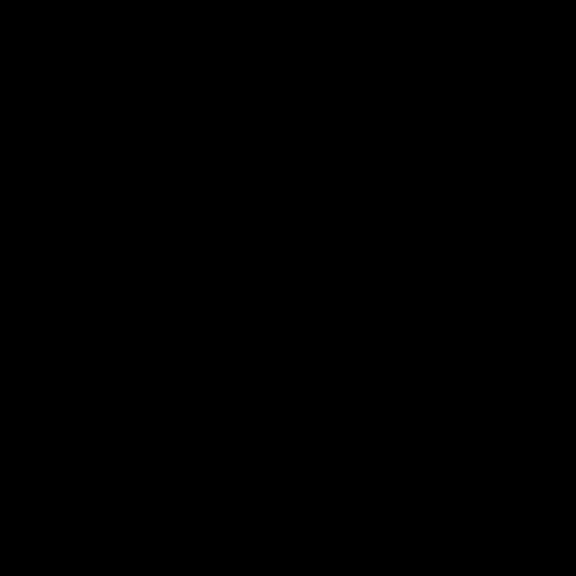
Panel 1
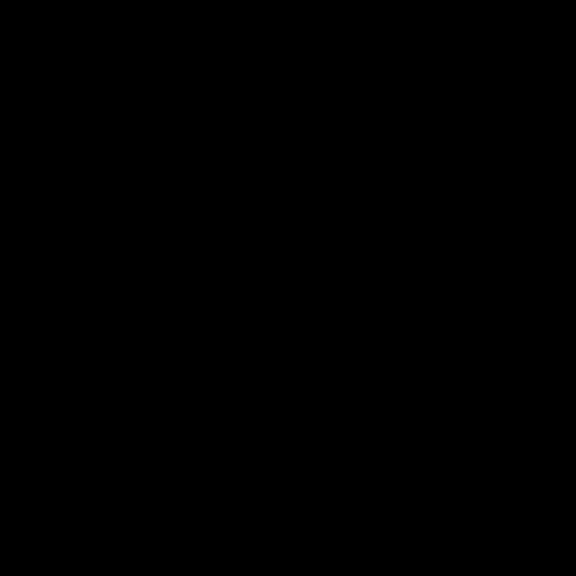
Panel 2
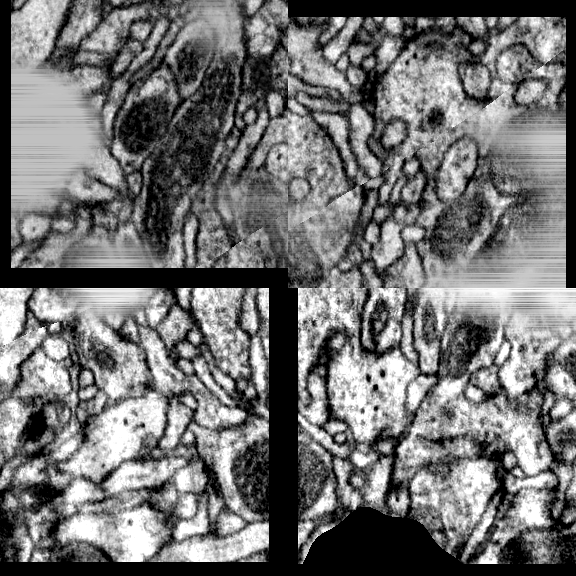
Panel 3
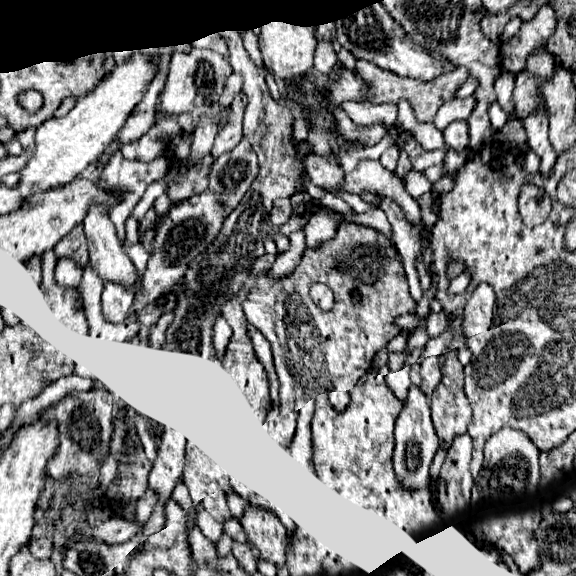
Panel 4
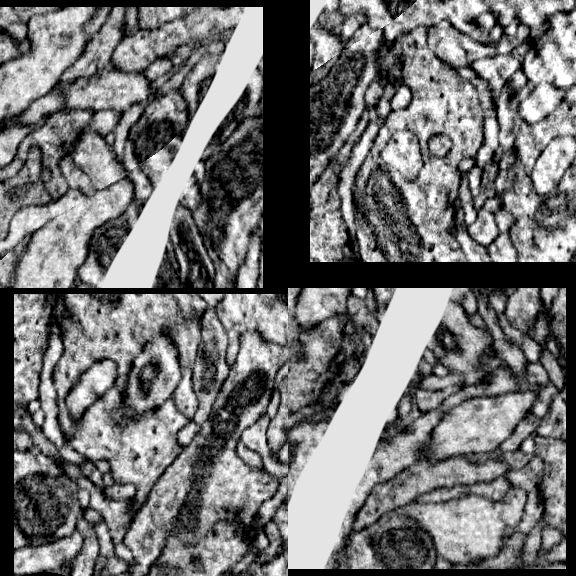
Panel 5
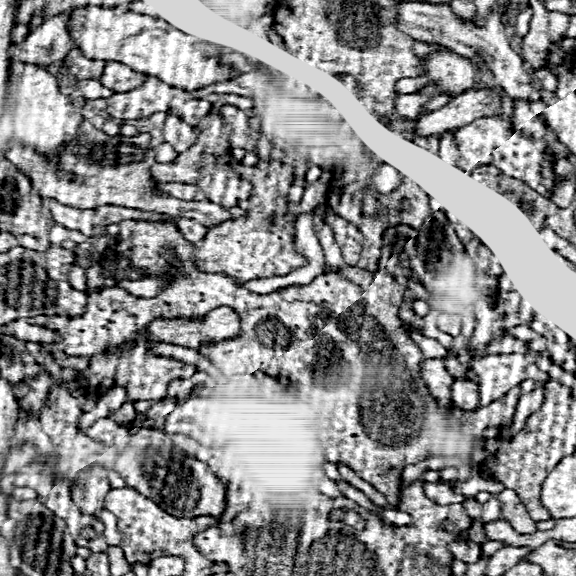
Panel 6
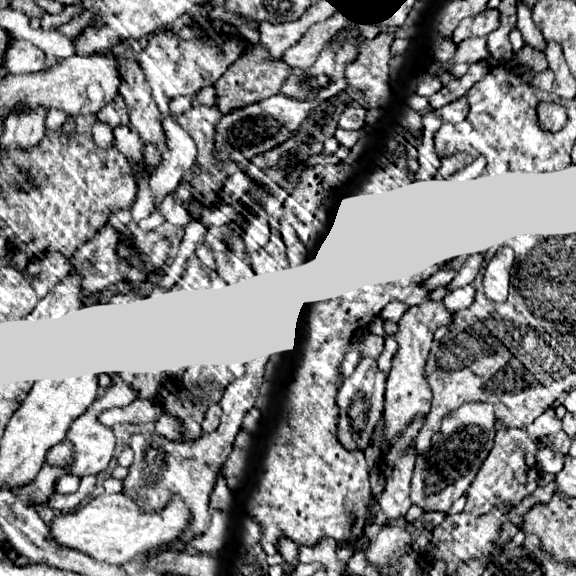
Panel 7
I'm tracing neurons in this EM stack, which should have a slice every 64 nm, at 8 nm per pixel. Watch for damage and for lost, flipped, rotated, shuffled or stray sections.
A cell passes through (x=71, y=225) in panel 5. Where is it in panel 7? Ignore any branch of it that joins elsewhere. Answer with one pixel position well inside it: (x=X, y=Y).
(x=59, y=396)

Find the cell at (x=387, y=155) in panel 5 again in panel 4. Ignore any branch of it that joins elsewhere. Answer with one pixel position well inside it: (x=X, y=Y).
(x=322, y=295)

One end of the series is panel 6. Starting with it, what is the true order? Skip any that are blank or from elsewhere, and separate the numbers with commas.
6, 7, 4, 3, 5

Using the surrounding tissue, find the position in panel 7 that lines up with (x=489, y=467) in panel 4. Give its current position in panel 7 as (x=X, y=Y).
(x=441, y=441)

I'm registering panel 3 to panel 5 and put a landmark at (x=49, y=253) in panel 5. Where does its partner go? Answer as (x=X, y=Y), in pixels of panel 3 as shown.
(x=0, y=294)

